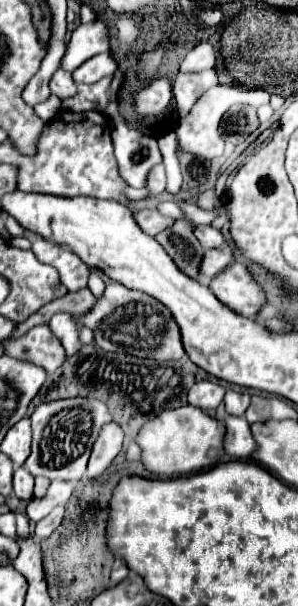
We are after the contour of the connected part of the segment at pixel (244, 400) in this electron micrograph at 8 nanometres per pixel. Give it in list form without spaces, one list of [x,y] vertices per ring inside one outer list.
[[[229,389],[225,393],[225,411],[227,411],[227,415],[241,417],[247,411],[249,403],[251,403],[249,393],[239,393],[239,391],[233,391],[233,389]]]

